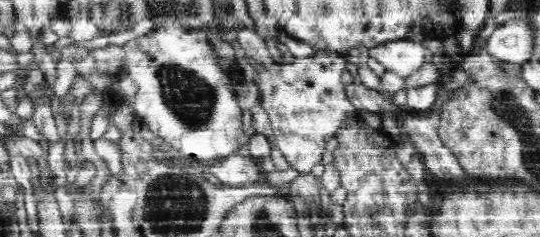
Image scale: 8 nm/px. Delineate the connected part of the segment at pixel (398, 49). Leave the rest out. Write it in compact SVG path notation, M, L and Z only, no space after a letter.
M405 38L374 45L369 51L371 57L385 65L386 70L404 79L425 62L425 47Z

